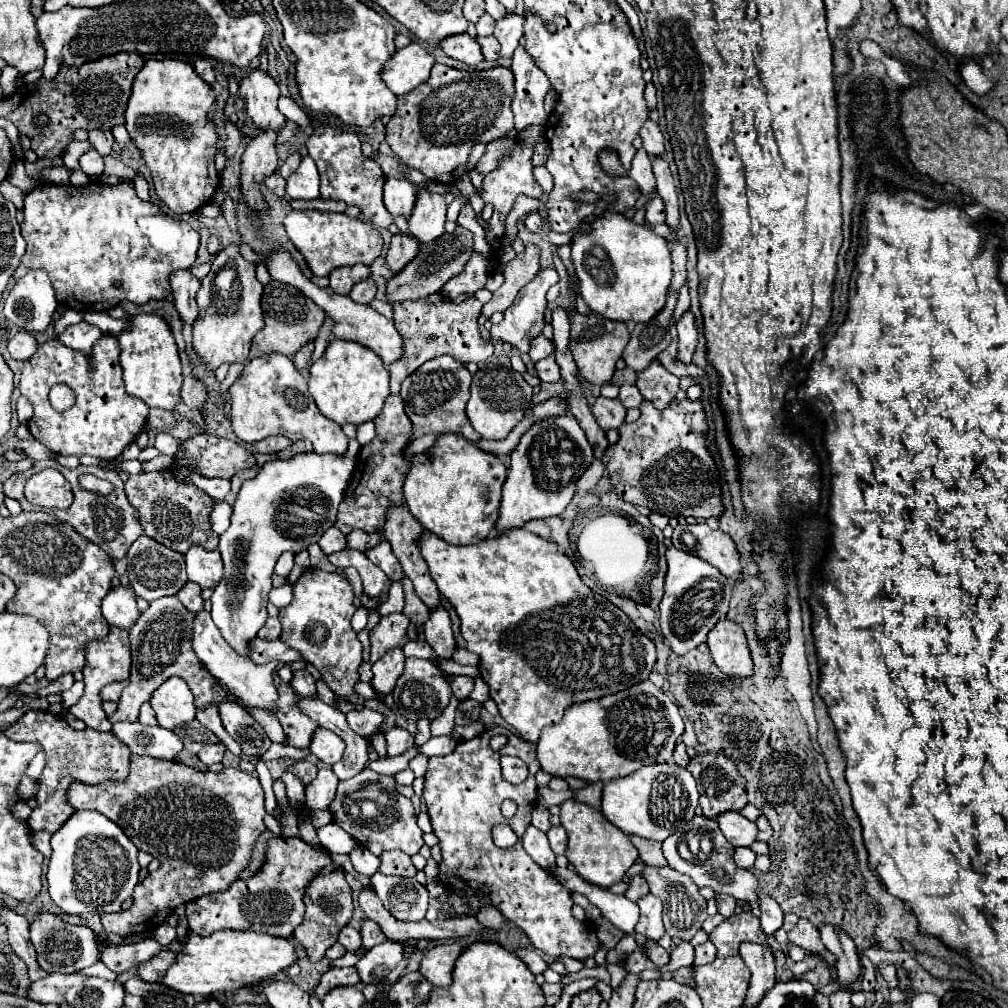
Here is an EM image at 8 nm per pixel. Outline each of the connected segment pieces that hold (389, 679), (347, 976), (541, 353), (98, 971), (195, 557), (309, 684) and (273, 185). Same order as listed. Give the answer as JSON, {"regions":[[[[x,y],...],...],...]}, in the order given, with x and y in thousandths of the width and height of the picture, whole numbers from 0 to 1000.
{"regions":[[[[398,642],[386,644],[374,658],[370,658],[370,676],[368,676],[368,680],[376,688],[384,689],[392,682],[392,676],[400,668],[400,662],[402,662],[400,644]]],[[[330,959],[328,963],[324,963],[324,967],[318,969],[316,979],[313,979],[313,989],[320,991],[320,987],[334,977],[354,977],[356,971],[356,963],[354,959]]],[[[533,332],[533,336],[529,336],[529,344],[525,346],[525,356],[527,358],[537,358],[545,352],[551,350],[551,344],[549,344],[549,338],[543,336],[541,332]]],[[[97,954],[94,957],[76,963],[77,965],[85,968],[94,968],[106,972],[115,972],[116,966],[108,962],[102,954]]],[[[189,543],[184,551],[186,572],[199,584],[215,582],[221,572],[221,559],[217,547],[203,547],[199,543]]],[[[295,664],[295,666],[291,666],[289,680],[291,680],[291,684],[297,686],[297,689],[301,689],[301,691],[307,691],[307,689],[313,688],[313,674],[311,674],[311,670],[309,670],[305,664]]],[[[271,172],[271,174],[265,174],[263,176],[263,184],[267,189],[271,189],[275,195],[283,195],[283,178],[277,174],[277,172]]]]}

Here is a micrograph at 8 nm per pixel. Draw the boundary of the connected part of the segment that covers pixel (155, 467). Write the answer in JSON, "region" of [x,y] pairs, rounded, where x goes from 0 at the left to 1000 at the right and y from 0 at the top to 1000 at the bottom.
{"region":[[[160,451],[160,453],[154,453],[152,457],[144,457],[144,459],[142,459],[142,467],[144,467],[144,469],[150,469],[150,467],[162,467],[162,465],[166,465],[170,459],[172,459],[172,453]]]}

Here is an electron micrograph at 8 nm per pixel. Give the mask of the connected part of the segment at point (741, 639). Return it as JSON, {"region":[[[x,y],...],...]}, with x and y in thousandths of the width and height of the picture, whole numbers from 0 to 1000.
{"region":[[[723,614],[711,618],[711,622],[703,626],[701,642],[705,646],[709,660],[721,672],[737,674],[747,670],[747,654],[741,642],[741,632],[731,618]]]}

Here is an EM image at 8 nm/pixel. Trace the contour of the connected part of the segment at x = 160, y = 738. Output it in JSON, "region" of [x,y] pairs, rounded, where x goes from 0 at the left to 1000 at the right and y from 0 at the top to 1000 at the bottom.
{"region":[[[138,715],[112,719],[112,729],[116,729],[132,749],[148,749],[170,755],[182,743],[182,737],[174,727],[162,721],[146,721]]]}

